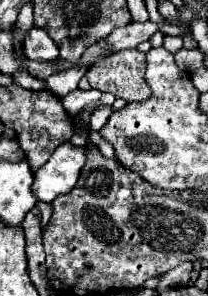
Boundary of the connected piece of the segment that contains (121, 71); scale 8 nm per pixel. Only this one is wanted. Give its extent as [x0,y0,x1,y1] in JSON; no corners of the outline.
[86,49,150,101]

